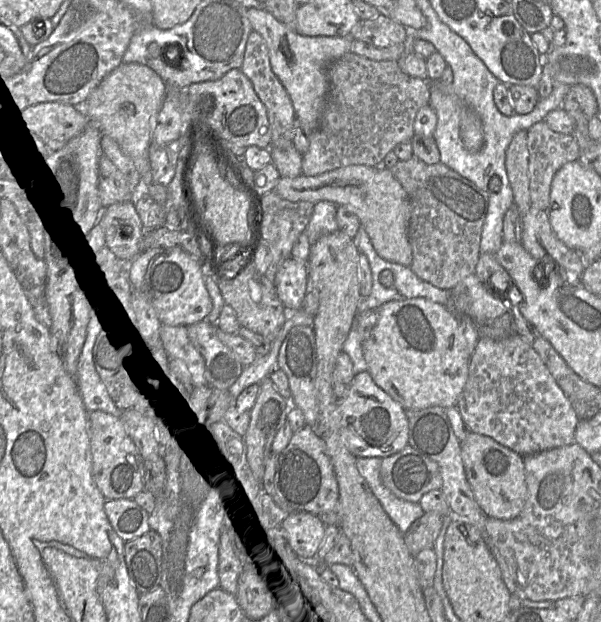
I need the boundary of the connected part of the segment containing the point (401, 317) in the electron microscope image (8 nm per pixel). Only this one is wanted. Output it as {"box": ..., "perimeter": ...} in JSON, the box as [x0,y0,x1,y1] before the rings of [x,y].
{"box":[362,297,471,410],"perimeter":[[[417,297],[389,301],[378,314],[376,326],[362,345],[367,372],[375,384],[405,410],[456,406],[468,379],[471,355],[451,310]]]}

